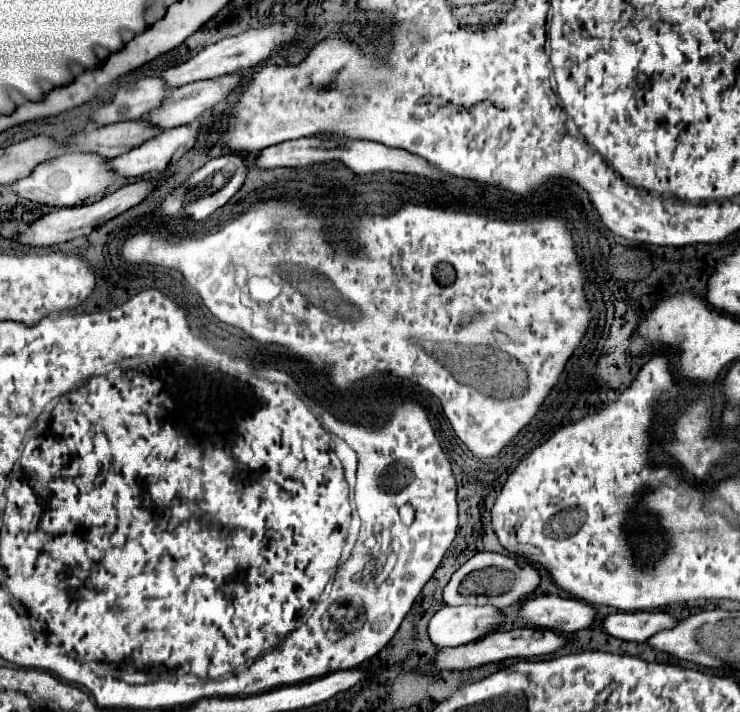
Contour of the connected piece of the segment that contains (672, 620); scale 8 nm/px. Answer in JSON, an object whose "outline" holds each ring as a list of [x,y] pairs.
{"outline":[[[615,612],[603,620],[603,630],[621,640],[647,642],[657,632],[677,624],[679,618],[667,612]]]}

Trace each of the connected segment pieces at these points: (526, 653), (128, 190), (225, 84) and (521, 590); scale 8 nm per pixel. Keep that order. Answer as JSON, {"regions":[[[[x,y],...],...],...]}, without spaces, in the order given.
{"regions":[[[[515,628],[509,632],[491,632],[485,638],[471,642],[467,646],[457,646],[457,648],[443,648],[437,650],[437,656],[433,660],[433,664],[441,670],[467,670],[467,668],[475,668],[481,664],[489,664],[489,662],[501,662],[507,658],[533,658],[533,656],[547,656],[557,652],[559,648],[563,648],[569,642],[569,638],[565,638],[563,634],[557,634],[553,630],[545,630],[545,628]]],[[[143,178],[143,180],[139,180],[139,182],[125,184],[125,186],[119,188],[117,192],[103,196],[99,202],[53,210],[53,212],[41,216],[39,220],[31,222],[25,230],[19,230],[17,236],[15,236],[15,242],[17,242],[19,246],[25,246],[25,248],[39,248],[39,246],[55,246],[55,244],[61,244],[61,242],[69,242],[69,240],[79,238],[79,236],[87,236],[87,234],[91,234],[93,228],[97,228],[97,226],[105,224],[107,220],[119,216],[121,212],[125,212],[125,210],[141,204],[157,186],[159,186],[157,182],[151,182],[151,180],[145,180],[145,178]]],[[[227,74],[213,80],[199,80],[199,82],[185,84],[181,88],[171,90],[171,96],[167,96],[167,100],[163,100],[163,104],[155,108],[155,112],[151,112],[149,116],[143,116],[141,120],[147,120],[163,130],[175,128],[181,124],[191,124],[205,110],[223,102],[239,84],[241,84],[241,78],[237,74]]],[[[479,552],[473,558],[469,558],[449,580],[449,584],[443,590],[443,600],[447,606],[497,606],[507,608],[517,602],[521,602],[525,596],[533,594],[541,584],[541,572],[521,558],[521,566],[517,558],[497,554],[497,552]]]]}

